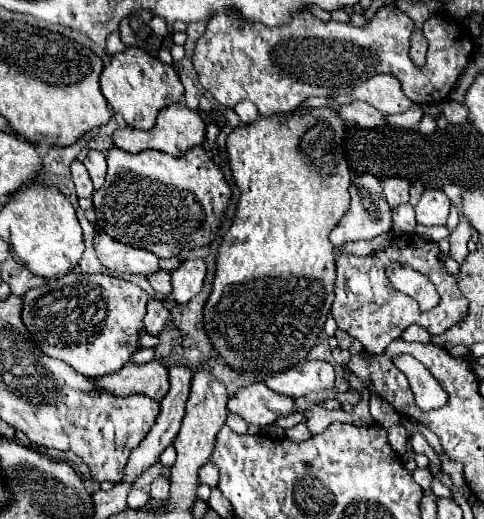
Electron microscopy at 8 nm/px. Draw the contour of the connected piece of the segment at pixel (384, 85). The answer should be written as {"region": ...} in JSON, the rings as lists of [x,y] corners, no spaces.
{"region":[[[375,74],[357,90],[353,90],[353,94],[339,94],[337,97],[330,96],[329,99],[334,108],[347,104],[351,100],[353,102],[363,100],[375,106],[377,110],[381,110],[383,114],[401,114],[413,106],[413,102],[409,102],[409,98],[401,94],[401,84],[391,74]]]}

